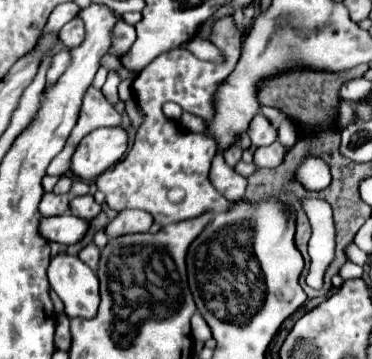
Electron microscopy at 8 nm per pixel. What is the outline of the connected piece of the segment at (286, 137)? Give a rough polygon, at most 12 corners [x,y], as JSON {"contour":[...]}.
{"contour":[[282,120],[278,128],[278,140],[284,148],[298,142],[294,126]]}

